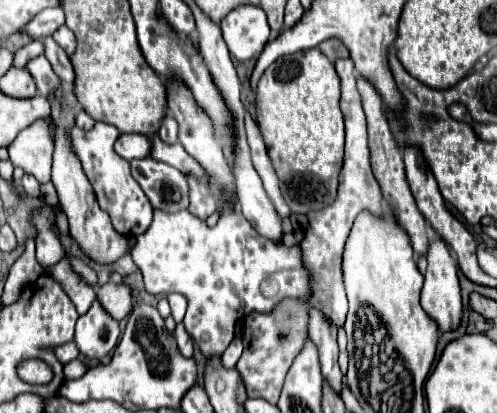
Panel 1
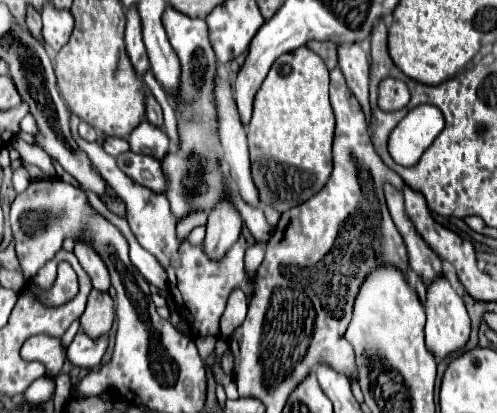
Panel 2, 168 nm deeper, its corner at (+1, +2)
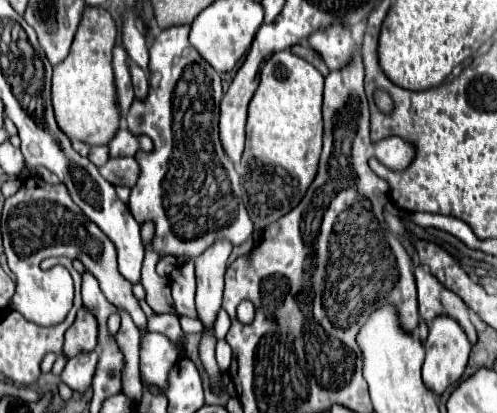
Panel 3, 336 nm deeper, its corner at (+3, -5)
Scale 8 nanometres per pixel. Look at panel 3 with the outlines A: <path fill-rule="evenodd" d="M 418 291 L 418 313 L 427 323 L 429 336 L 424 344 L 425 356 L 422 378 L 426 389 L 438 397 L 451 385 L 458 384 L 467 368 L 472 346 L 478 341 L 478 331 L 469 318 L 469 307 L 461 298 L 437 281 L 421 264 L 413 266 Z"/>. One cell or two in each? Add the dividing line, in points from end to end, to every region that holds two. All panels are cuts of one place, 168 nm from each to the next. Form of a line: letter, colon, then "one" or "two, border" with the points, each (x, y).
A: two, border (429, 326), (440, 314), (450, 316), (461, 328), (471, 346)

